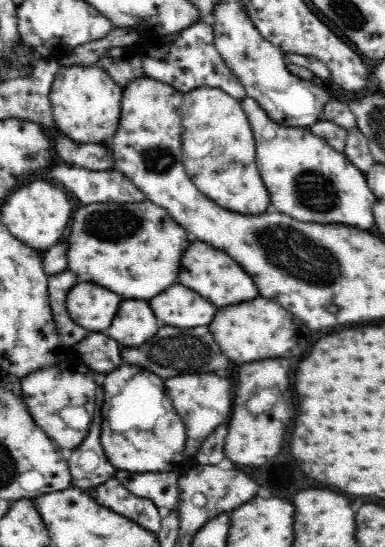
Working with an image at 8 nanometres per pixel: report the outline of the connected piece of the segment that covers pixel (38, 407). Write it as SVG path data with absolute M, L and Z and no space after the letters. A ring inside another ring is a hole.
M51 365L36 370L34 373L28 373L27 376L21 378L22 399L27 405L32 419L56 443L56 446L66 453L76 450L78 445L86 439L88 432L68 429L58 413L66 405L84 405L90 413L94 413L94 409L96 409L96 389L98 389L98 384L94 382L89 367L84 367L80 371L80 369L66 369L66 367L60 367L60 365Z

